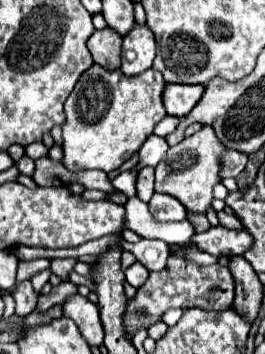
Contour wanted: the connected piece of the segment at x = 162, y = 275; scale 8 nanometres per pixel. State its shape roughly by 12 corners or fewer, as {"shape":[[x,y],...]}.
{"shape":[[169,256],[127,304],[127,336],[169,308],[229,310],[235,280],[221,264]]}

